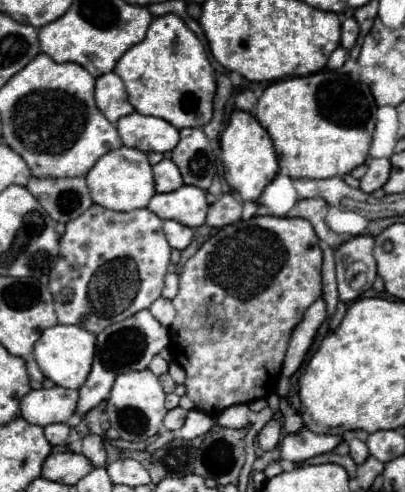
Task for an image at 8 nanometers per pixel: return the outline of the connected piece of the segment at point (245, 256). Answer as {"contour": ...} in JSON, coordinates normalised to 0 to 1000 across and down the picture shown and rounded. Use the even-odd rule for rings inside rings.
{"contour":[[[635,439],[556,459],[462,528],[442,565],[442,598],[427,606],[437,642],[417,667],[417,711],[432,736],[457,748],[462,805],[481,817],[486,833],[541,846],[565,825],[659,809],[684,793],[719,671],[743,654],[753,630],[798,598],[793,533],[798,516],[773,459],[743,443],[684,439]]]}

